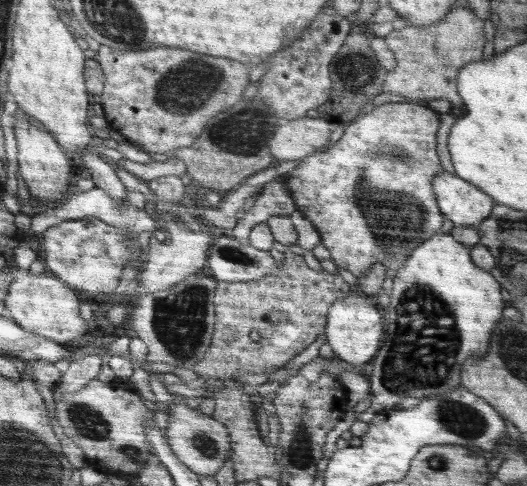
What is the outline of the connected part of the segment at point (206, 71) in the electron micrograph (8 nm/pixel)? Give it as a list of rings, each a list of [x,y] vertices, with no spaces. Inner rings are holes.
[[[100,46],[96,58],[105,74],[101,106],[109,129],[118,132],[121,141],[138,146],[154,157],[165,157],[168,152],[189,147],[195,143],[210,118],[219,112],[246,101],[245,92],[249,92],[253,66],[205,56],[179,48],[153,48],[147,51],[122,52],[119,49]]]

